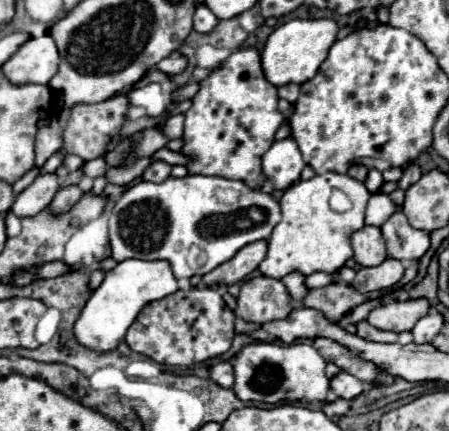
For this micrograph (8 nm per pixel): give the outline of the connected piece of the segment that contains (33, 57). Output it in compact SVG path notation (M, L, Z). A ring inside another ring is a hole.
M44 34L24 42L2 70L12 84L48 84L54 72L58 72L58 64L56 44L50 34Z

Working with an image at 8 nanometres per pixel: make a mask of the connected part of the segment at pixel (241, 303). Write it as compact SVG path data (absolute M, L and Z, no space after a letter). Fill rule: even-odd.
M258 276L244 282L236 308L240 318L256 324L266 324L270 320L286 318L290 312L292 298L280 280Z

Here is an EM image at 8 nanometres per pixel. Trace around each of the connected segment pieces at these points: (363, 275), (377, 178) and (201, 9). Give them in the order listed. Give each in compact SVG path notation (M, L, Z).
M386 258L380 266L374 268L360 268L356 272L356 278L352 280L352 286L358 292L372 292L372 290L384 290L394 286L406 270L406 264L396 258Z
M370 170L368 172L368 178L366 178L366 188L370 190L370 192L378 192L380 190L380 186L384 184L384 178L382 178L382 174L378 172L378 170Z
M200 4L194 14L194 30L206 34L214 28L214 24L218 24L218 18L212 14L212 10L206 4Z

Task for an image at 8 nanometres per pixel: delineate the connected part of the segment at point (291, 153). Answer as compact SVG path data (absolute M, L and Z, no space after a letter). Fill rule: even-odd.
M292 136L274 142L262 158L264 174L278 190L286 190L290 184L298 182L304 166L306 162L302 160L298 144Z

